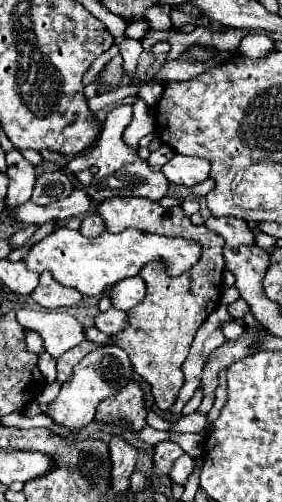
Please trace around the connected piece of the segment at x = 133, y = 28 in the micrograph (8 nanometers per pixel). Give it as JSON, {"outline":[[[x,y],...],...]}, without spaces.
{"outline":[[[134,20],[132,24],[128,24],[128,28],[126,28],[126,38],[136,38],[136,40],[140,40],[140,38],[144,38],[144,34],[148,32],[148,22],[146,20]]]}

